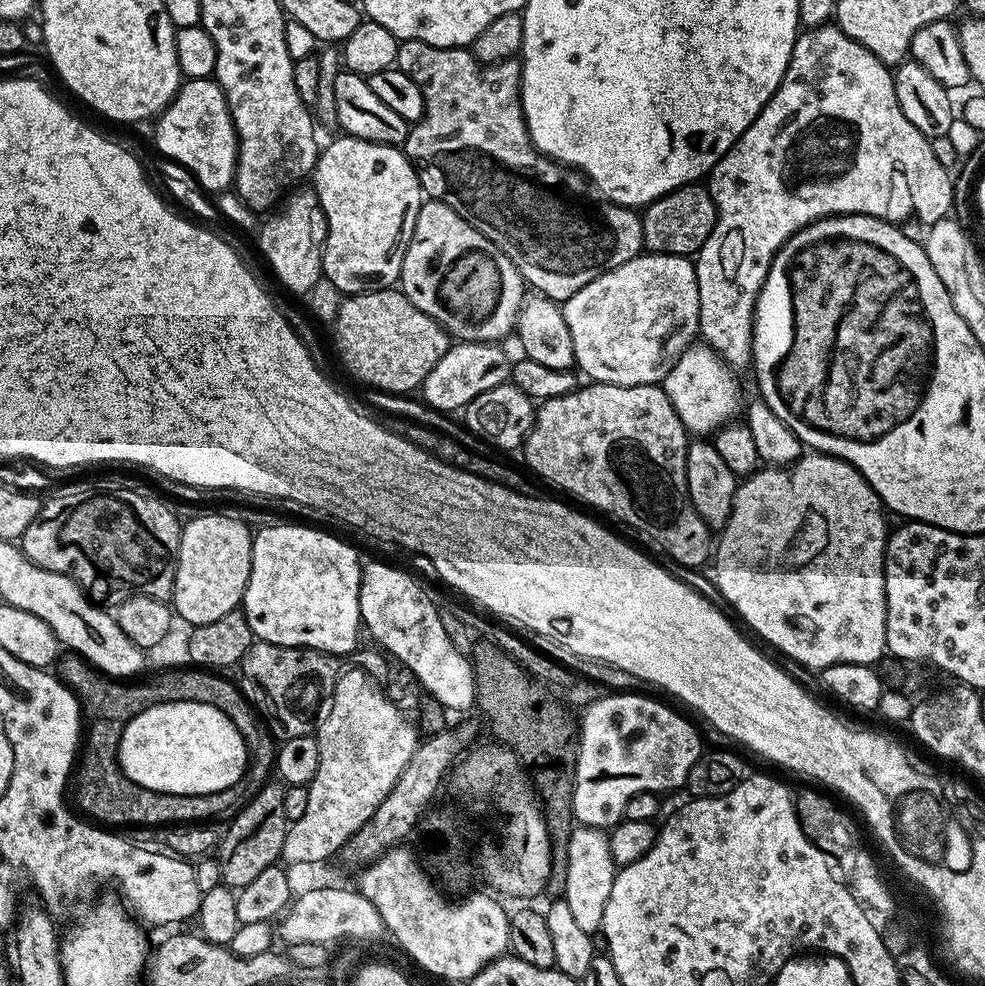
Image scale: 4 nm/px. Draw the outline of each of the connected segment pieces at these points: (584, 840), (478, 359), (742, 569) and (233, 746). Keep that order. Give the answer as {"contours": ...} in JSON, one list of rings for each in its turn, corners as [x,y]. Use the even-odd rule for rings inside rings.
{"contours":[[[[575,825],[567,841],[566,886],[562,898],[573,914],[577,927],[591,936],[603,927],[606,901],[610,898],[617,871],[618,865],[610,854],[607,833],[600,828]]],[[[456,342],[438,358],[434,370],[426,374],[422,385],[424,400],[436,412],[459,413],[478,394],[494,390],[494,386],[505,383],[511,377],[513,361],[508,360],[499,343],[483,344],[482,342]]],[[[804,454],[800,459],[791,466],[764,466],[759,470],[743,477],[737,483],[736,497],[732,503],[732,509],[730,510],[730,518],[726,522],[724,528],[719,529],[718,536],[720,541],[715,541],[714,544],[714,560],[716,556],[716,588],[724,595],[724,600],[730,607],[736,608],[736,612],[765,640],[768,644],[773,644],[778,651],[784,656],[789,656],[792,660],[797,660],[800,664],[805,664],[808,668],[817,668],[817,670],[823,670],[834,666],[835,664],[867,664],[869,666],[875,665],[877,660],[882,659],[886,654],[886,578],[884,577],[884,551],[888,545],[888,538],[890,535],[890,524],[884,521],[886,517],[886,509],[881,504],[878,494],[870,486],[870,482],[866,482],[866,478],[862,478],[862,474],[854,466],[847,464],[845,460],[839,460],[833,456],[822,456],[819,454]]],[[[170,702],[169,704],[155,704],[146,710],[142,710],[134,719],[126,726],[126,730],[120,739],[120,770],[126,778],[130,778],[134,782],[138,782],[138,786],[142,786],[146,790],[154,790],[155,792],[165,792],[166,794],[174,794],[175,796],[201,796],[202,794],[214,794],[215,792],[227,792],[235,789],[235,784],[244,776],[244,771],[248,768],[248,748],[249,741],[245,740],[234,726],[234,722],[230,722],[230,718],[222,710],[218,710],[209,704],[202,702]]]]}

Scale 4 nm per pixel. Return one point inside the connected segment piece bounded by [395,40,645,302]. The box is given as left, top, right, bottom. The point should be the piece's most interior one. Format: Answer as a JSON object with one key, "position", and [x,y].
{"position":[539,212]}

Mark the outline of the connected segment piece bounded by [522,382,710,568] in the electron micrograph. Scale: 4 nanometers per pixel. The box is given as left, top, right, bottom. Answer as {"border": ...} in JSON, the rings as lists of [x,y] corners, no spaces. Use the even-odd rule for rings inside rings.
{"border":[[[595,382],[585,383],[571,392],[562,394],[558,398],[550,398],[543,401],[537,407],[536,420],[532,423],[532,428],[528,432],[528,438],[522,445],[524,460],[529,464],[527,467],[541,481],[549,480],[556,488],[561,488],[564,492],[569,492],[572,496],[577,496],[580,500],[585,500],[592,508],[597,508],[600,512],[609,512],[612,516],[617,516],[624,524],[629,524],[632,528],[637,528],[644,536],[649,536],[666,555],[672,560],[677,560],[680,564],[685,564],[688,568],[696,568],[704,559],[710,556],[710,540],[708,536],[710,530],[702,522],[698,510],[690,502],[688,493],[688,483],[686,482],[686,454],[690,443],[690,433],[684,424],[678,418],[670,398],[665,394],[663,387],[654,384],[639,384],[638,386],[614,386],[613,384],[598,384]]]}

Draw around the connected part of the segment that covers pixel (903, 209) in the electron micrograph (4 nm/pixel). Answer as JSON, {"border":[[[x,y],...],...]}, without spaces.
{"border":[[[835,23],[820,24],[816,28],[801,31],[792,47],[792,57],[786,66],[786,74],[778,86],[778,90],[766,102],[766,106],[754,118],[754,122],[740,135],[736,145],[712,167],[710,179],[706,187],[712,194],[716,204],[716,225],[712,227],[710,238],[702,245],[694,257],[696,277],[698,278],[698,298],[700,299],[700,330],[703,343],[719,352],[725,364],[733,370],[747,369],[752,363],[752,316],[756,313],[756,299],[766,282],[766,274],[772,265],[776,251],[807,224],[816,220],[825,220],[828,216],[876,216],[879,220],[901,222],[913,212],[924,226],[945,219],[952,208],[952,180],[949,169],[934,158],[932,142],[921,134],[902,114],[902,106],[898,106],[898,98],[894,90],[894,72],[889,65],[883,64],[866,46],[854,42],[847,34],[836,27]]]}

